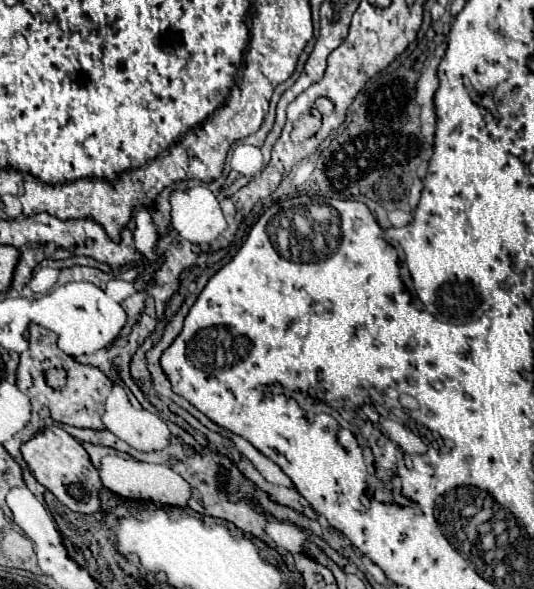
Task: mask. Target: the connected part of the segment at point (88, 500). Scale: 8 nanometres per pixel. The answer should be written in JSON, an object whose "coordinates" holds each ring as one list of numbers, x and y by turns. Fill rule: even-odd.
{"coordinates":[[57,425,45,427,35,437,31,437,27,443,21,445,21,455,23,455,23,461,27,463,29,471,35,475,35,479,47,491,51,491,65,507,69,507,71,511,81,511,81,513,95,513,95,511,99,511,99,499,97,499,97,493,101,489,99,473,91,465,89,455,83,449,83,445,75,437,71,437,67,431,63,431],[71,485,79,485,81,489,85,489,87,497,81,499,81,501,77,501,69,493,69,487]]}

